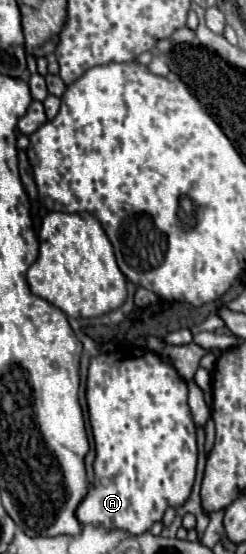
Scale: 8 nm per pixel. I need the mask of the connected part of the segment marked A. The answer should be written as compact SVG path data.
M140 348L94 356L86 386L90 424L96 440L96 480L76 516L82 524L100 522L106 528L128 530L130 534L148 532L154 522L162 520L168 506L182 506L192 492L196 474L196 426L188 408L188 386L170 362Z

